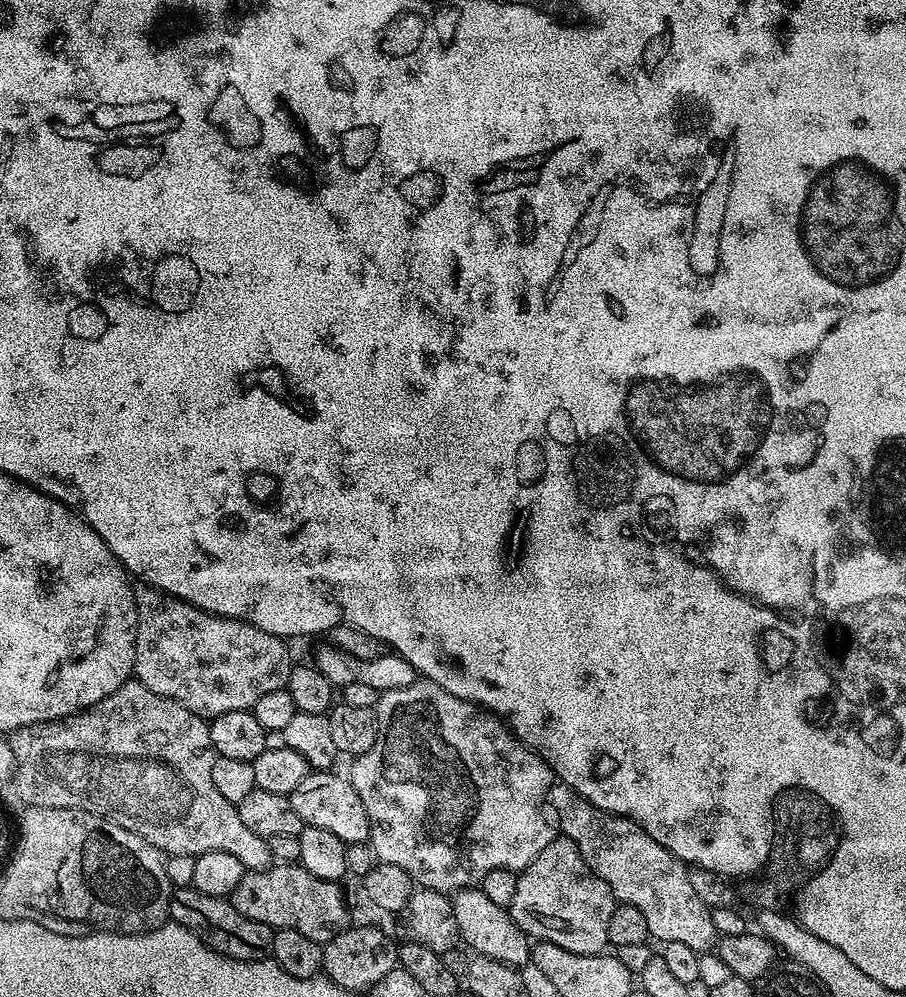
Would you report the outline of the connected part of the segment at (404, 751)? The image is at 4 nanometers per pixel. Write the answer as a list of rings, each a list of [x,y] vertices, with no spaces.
[[[417,678],[410,686],[402,686],[402,690],[390,690],[381,695],[376,703],[376,717],[378,718],[378,738],[374,738],[374,746],[366,750],[366,754],[355,757],[351,761],[352,772],[350,779],[354,790],[358,790],[358,798],[362,798],[362,806],[366,806],[368,823],[370,825],[370,843],[377,854],[379,863],[390,866],[402,866],[406,874],[410,874],[413,885],[429,888],[435,892],[455,894],[463,888],[474,888],[479,885],[490,870],[510,868],[519,870],[534,862],[542,850],[554,839],[554,828],[540,817],[540,807],[546,804],[546,797],[550,786],[554,782],[552,767],[538,755],[527,748],[516,736],[513,736],[507,723],[501,717],[483,709],[478,704],[471,704],[469,700],[458,698],[450,694],[433,680]]]

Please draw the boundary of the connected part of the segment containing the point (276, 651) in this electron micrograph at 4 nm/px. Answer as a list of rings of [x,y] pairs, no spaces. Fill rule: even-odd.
[[[140,586],[136,588],[136,609],[138,626],[136,627],[136,671],[135,679],[142,686],[162,694],[190,710],[194,714],[211,718],[230,714],[234,710],[249,711],[270,690],[288,687],[290,670],[294,659],[281,637],[266,634],[253,624],[243,624],[241,620],[231,620],[225,616],[215,616],[203,612],[173,596],[159,592],[157,588]]]

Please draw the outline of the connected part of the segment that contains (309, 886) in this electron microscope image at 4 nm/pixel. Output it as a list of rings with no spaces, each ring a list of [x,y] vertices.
[[[273,863],[272,867],[261,872],[245,871],[230,899],[246,918],[266,922],[266,926],[273,930],[298,930],[298,934],[306,934],[306,938],[314,938],[314,942],[323,946],[350,927],[348,904],[340,887],[337,881],[314,878],[314,874],[300,867],[299,863]]]

